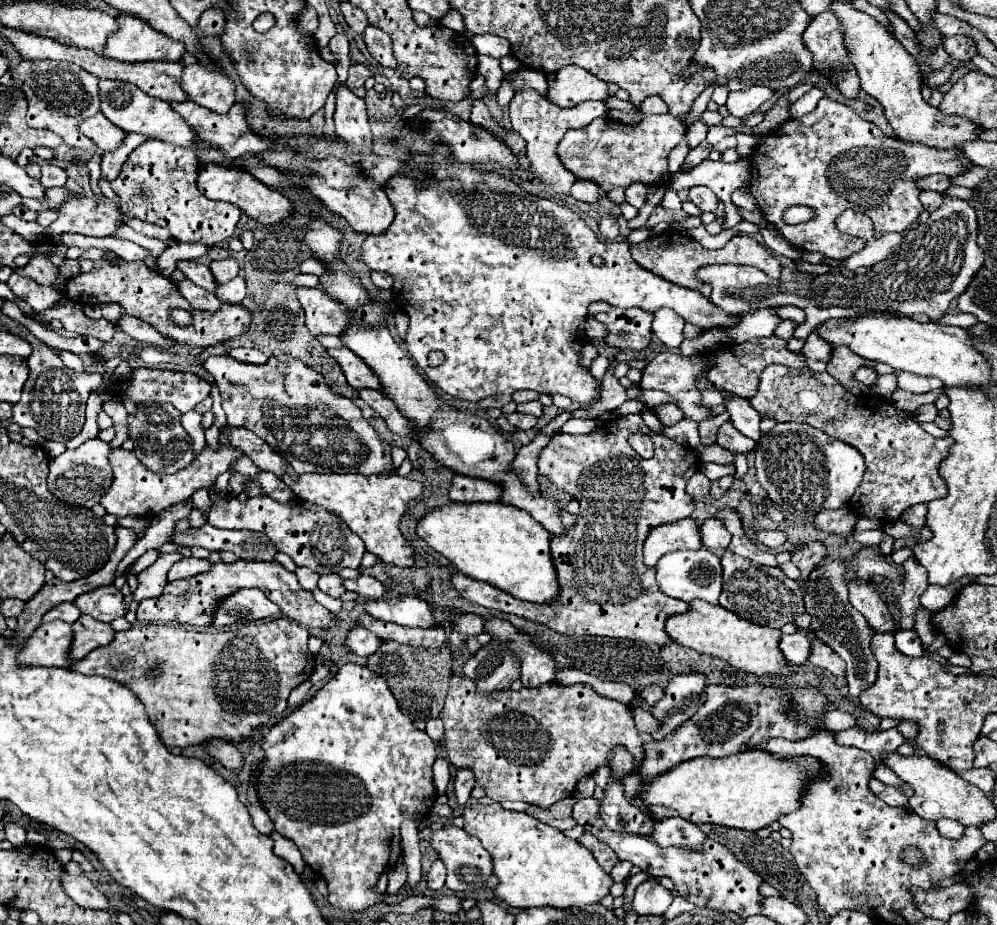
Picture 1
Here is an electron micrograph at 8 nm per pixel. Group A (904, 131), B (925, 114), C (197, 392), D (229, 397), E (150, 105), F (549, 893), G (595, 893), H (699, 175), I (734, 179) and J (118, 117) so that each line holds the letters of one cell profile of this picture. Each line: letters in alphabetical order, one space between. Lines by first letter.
A B
C
D
E J
F G
H I

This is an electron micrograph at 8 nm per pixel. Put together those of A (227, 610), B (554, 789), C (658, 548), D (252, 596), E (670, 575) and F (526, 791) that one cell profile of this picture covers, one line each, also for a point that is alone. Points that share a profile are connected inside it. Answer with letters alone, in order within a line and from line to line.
A D
B F
C
E

